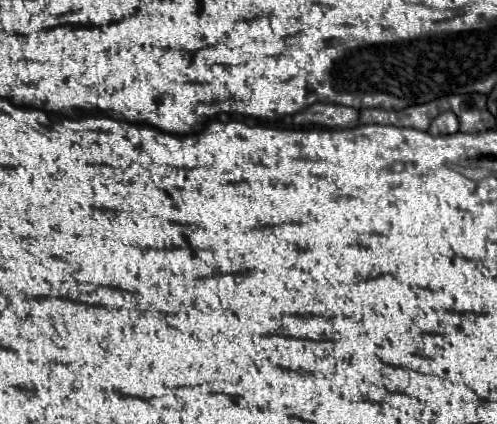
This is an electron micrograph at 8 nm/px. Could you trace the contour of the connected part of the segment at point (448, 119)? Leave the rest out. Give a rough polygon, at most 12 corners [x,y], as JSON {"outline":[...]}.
{"outline":[[443,112],[431,122],[428,131],[453,134],[459,130],[457,116]]}

